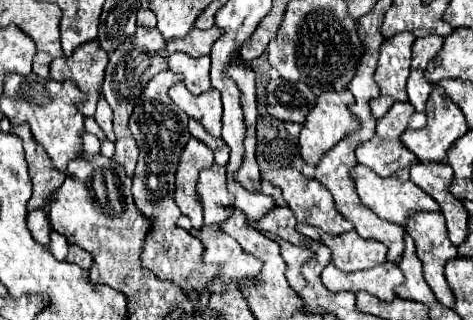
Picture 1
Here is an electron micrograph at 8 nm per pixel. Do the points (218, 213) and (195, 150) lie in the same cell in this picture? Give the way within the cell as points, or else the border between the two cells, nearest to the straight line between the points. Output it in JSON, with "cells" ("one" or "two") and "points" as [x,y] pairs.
{"cells":"two","points":[[204,223],[203,209],[199,202],[196,183],[198,182],[199,174],[203,172],[205,168],[212,166],[215,162]]}

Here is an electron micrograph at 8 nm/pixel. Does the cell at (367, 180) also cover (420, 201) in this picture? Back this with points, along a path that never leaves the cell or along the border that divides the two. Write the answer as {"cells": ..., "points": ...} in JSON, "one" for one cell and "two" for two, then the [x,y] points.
{"cells":"one","points":[[400,197],[421,203]]}

